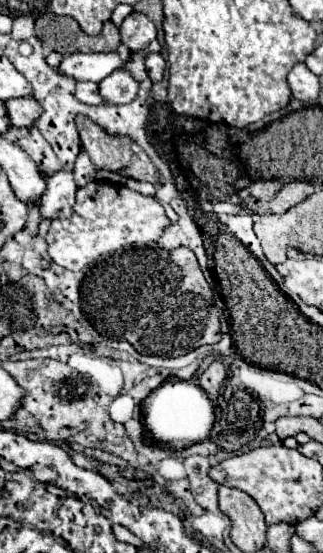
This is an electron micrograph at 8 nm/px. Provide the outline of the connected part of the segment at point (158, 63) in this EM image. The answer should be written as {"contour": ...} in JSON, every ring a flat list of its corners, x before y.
{"contour":[[148,53,146,55,146,71,148,71,148,77,150,77,152,83,162,81,164,67,166,67,166,63,164,63,164,59,162,59,160,53]]}

